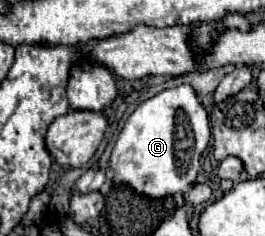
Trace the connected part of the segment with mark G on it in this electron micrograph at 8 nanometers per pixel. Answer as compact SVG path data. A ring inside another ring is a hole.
M189 84L167 88L141 102L127 118L111 154L115 182L127 182L127 186L149 198L187 194L195 184L201 168L199 156L209 146L209 136L207 112L197 100L195 90Z

